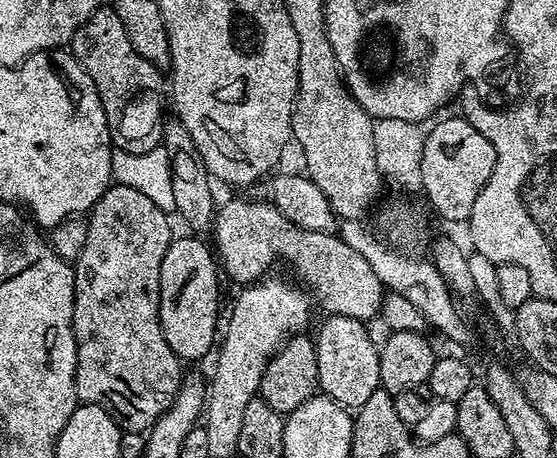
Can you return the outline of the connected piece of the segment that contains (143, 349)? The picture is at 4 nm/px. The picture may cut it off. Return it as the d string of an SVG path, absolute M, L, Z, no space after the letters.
M113 183L108 186L108 190L100 196L98 203L92 206L87 214L86 245L74 262L76 282L74 283L72 330L76 340L76 400L86 405L102 407L102 411L106 411L106 415L110 415L121 430L129 433L144 433L151 429L153 423L168 410L170 403L174 403L174 395L178 395L178 387L182 380L182 362L174 355L174 351L170 351L170 343L166 343L166 335L162 335L160 326L162 259L166 259L166 251L172 246L174 240L174 232L172 233L172 225L168 222L168 217L169 214L165 210L154 207L154 202L146 199L146 195L141 195L139 191L134 191L134 187Z

